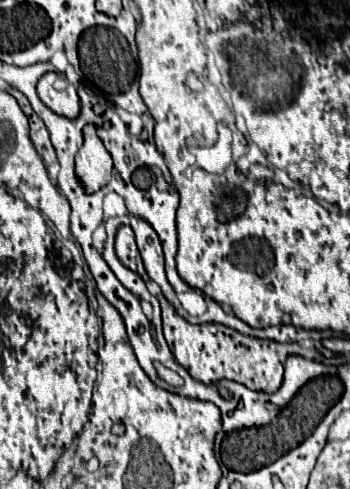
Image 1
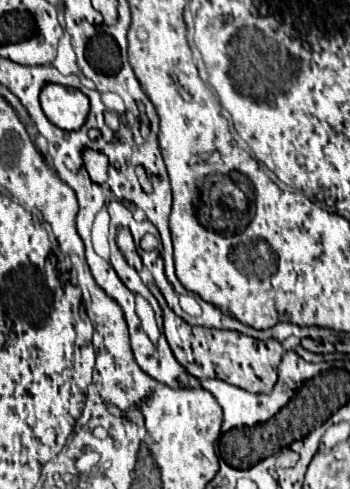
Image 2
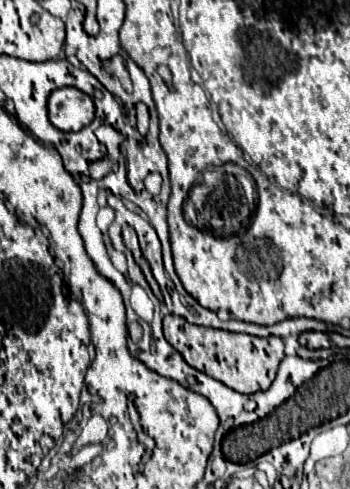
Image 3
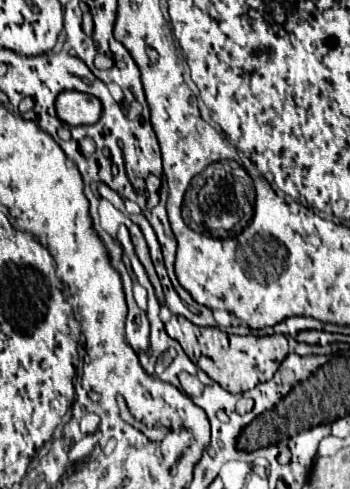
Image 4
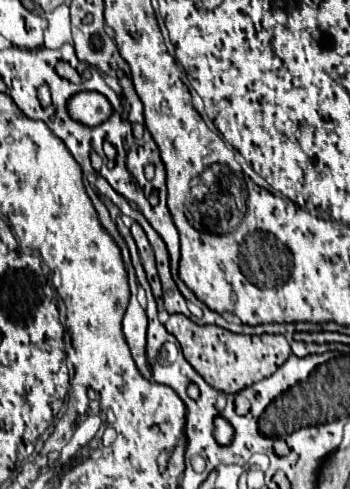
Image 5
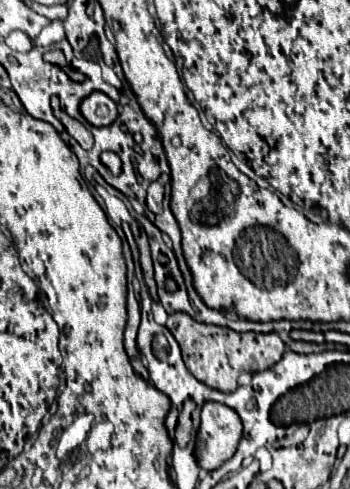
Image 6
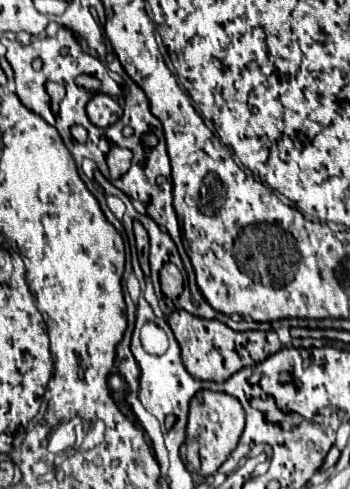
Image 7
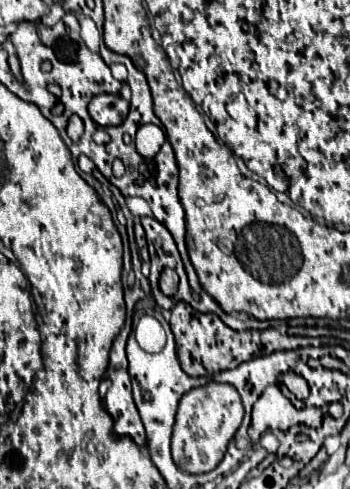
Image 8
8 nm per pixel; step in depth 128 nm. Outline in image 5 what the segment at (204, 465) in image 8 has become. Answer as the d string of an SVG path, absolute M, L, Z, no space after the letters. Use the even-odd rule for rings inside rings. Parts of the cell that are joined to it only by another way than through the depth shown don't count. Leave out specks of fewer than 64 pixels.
M216 418L216 440L220 440L220 444L228 444L228 440L232 440L232 426L226 420Z

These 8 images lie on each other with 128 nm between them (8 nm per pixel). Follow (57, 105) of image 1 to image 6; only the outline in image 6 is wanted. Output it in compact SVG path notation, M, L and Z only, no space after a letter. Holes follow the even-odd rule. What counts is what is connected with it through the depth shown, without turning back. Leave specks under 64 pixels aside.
M92 92L80 102L80 112L92 126L108 126L116 120L116 104L102 92Z

